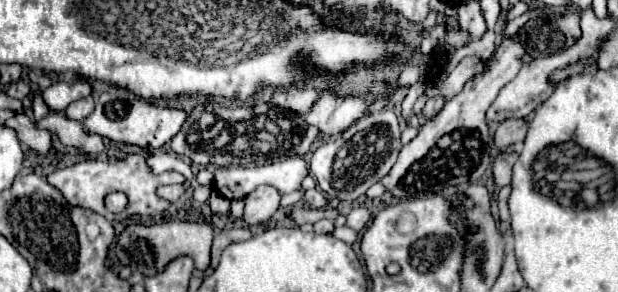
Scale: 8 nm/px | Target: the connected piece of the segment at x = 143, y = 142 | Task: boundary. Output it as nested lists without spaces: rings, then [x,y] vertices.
[[[112,88],[98,96],[94,112],[88,118],[84,118],[82,124],[86,132],[98,134],[110,142],[124,142],[124,144],[134,144],[140,148],[146,148],[146,146],[160,148],[166,142],[170,142],[170,138],[182,128],[184,120],[186,120],[184,110],[162,108],[142,98],[136,98],[132,92],[124,88]]]

